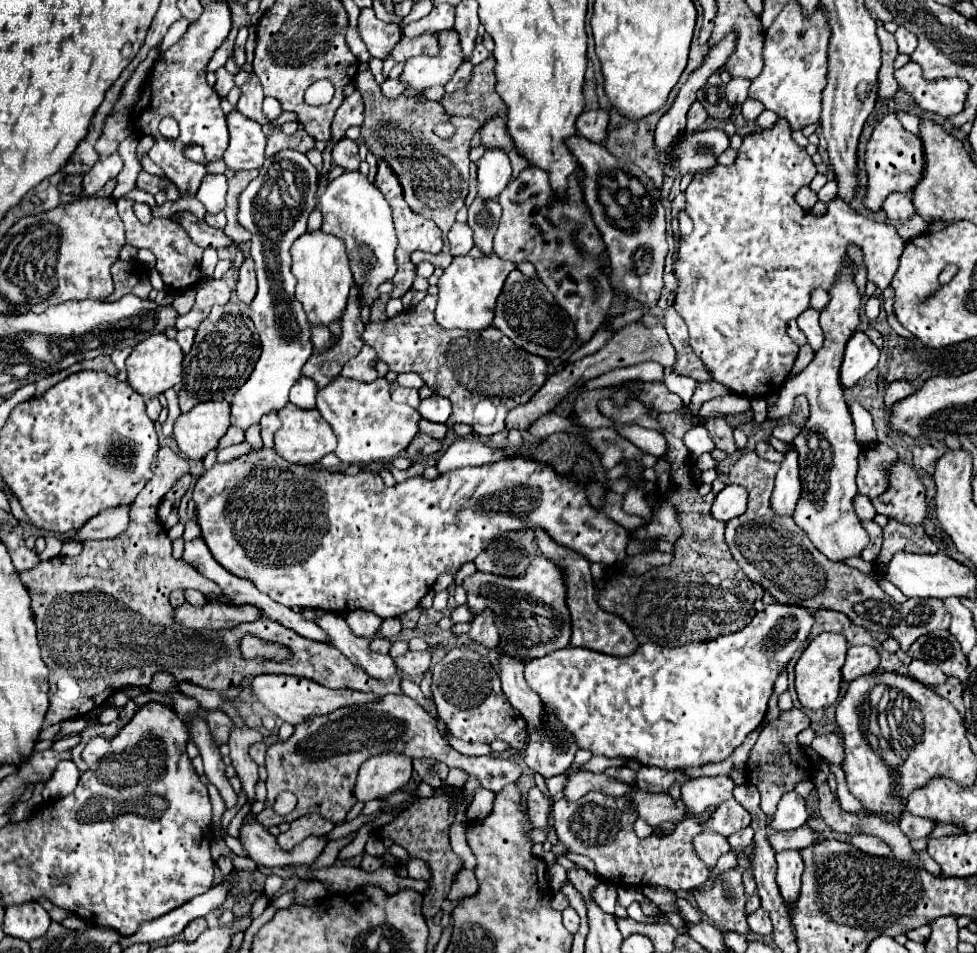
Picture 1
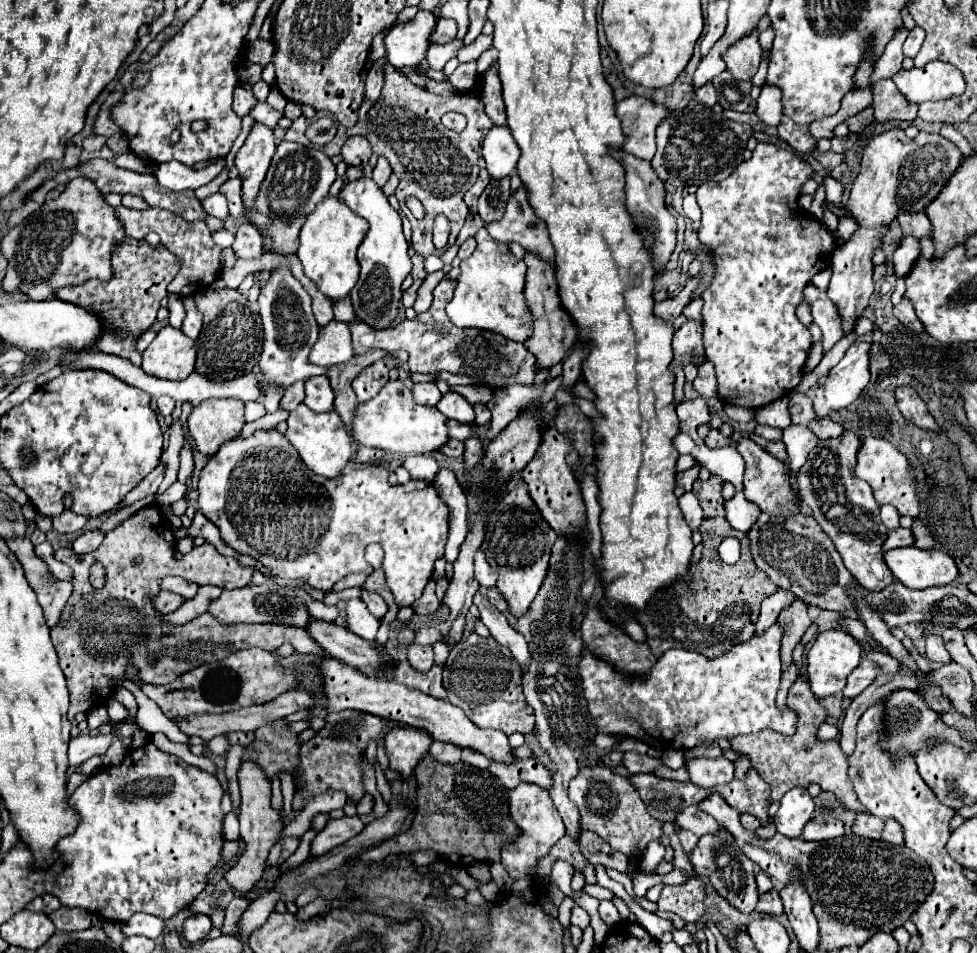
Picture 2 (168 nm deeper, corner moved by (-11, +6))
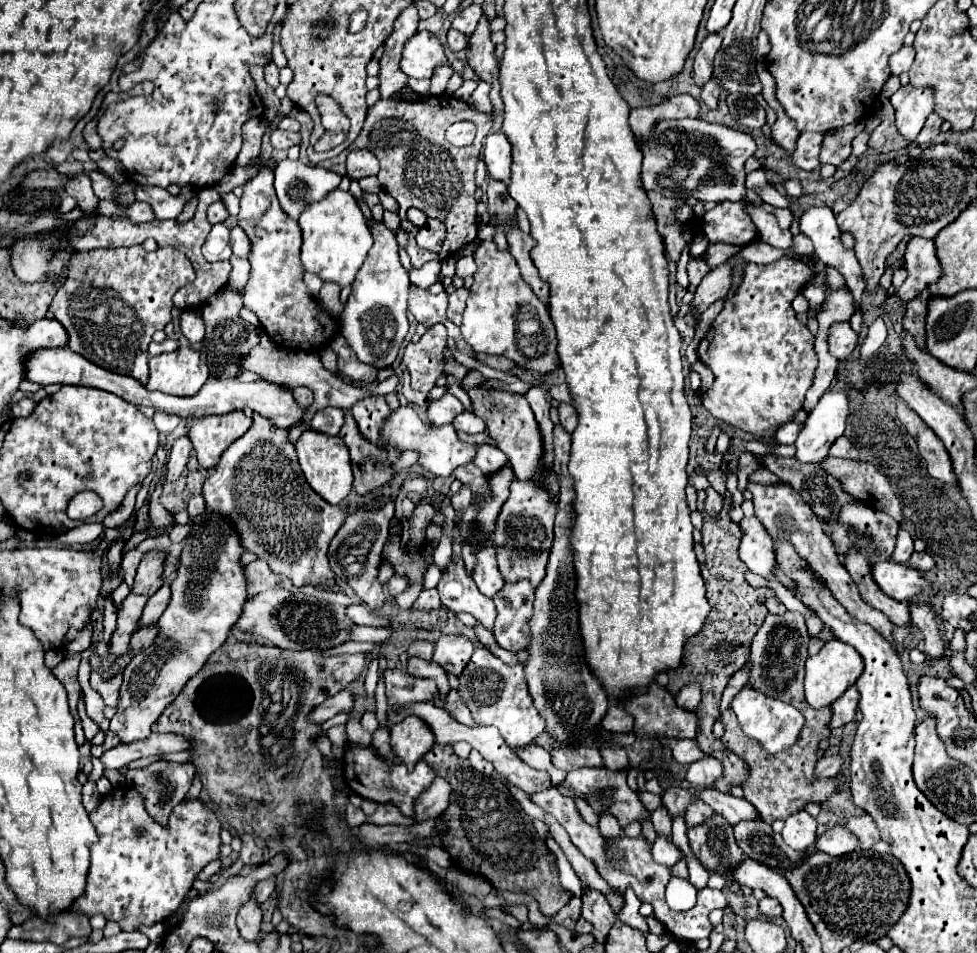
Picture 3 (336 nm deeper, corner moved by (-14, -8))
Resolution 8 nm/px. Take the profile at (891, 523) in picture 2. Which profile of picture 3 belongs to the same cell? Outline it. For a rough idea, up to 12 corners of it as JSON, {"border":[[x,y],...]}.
{"border":[[900,530],[894,560],[908,562],[914,554],[914,540]]}

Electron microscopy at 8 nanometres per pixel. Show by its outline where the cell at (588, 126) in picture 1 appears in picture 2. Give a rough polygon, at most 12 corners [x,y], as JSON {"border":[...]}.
{"border":[[647,98],[615,104],[623,150],[651,160],[665,110]]}

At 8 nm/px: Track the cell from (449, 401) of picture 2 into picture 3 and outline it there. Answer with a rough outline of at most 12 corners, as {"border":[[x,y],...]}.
{"border":[[462,412],[452,424],[456,430],[480,434],[486,424],[472,412]]}

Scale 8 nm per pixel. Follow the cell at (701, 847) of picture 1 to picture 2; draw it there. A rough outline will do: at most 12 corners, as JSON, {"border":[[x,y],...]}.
{"border":[[697,806],[685,808],[677,816],[683,830],[695,836],[715,834],[721,826],[699,812]]}

